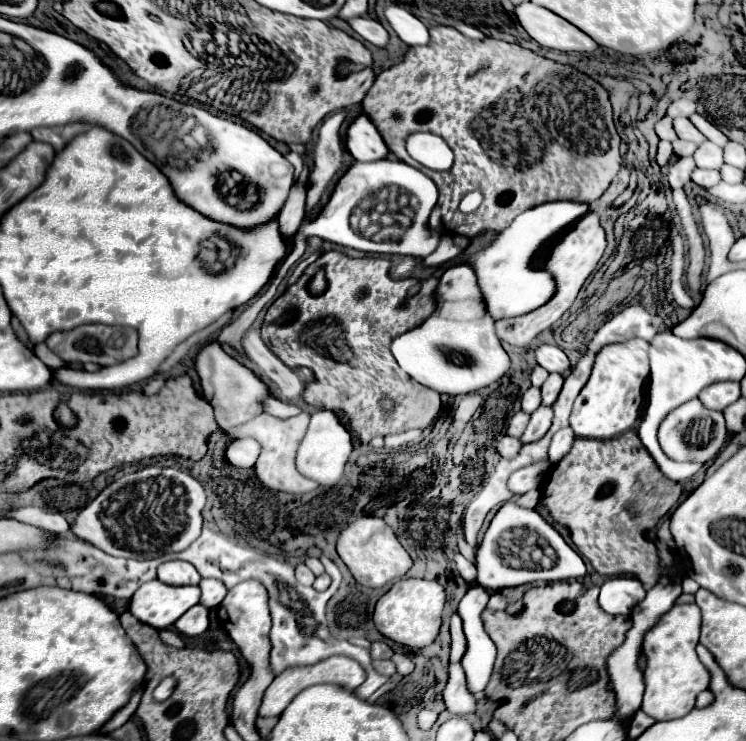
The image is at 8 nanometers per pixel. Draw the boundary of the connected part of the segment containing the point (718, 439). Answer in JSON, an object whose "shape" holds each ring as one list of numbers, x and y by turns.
{"shape":[[691,399,681,407,673,409,667,419,659,427,659,443,667,457,675,461,701,461,709,463,721,451,727,437,725,419,719,411,711,411,699,403,699,399]]}

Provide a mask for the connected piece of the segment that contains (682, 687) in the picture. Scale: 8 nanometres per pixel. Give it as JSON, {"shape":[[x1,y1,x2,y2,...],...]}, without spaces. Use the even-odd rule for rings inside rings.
{"shape":[[695,603,689,605,673,605,667,613,659,617,659,621,645,633,643,637,643,653,645,653,645,695,641,703,641,711,653,717,655,721,669,721,687,715,695,707,695,697,709,687,709,671,697,657,697,643,699,643,699,629,701,629,701,609]]}

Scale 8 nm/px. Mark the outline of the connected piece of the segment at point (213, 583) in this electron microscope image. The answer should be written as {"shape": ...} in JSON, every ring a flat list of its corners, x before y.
{"shape":[[201,579,199,589,201,589,201,603,209,609,215,609,227,595,227,587,217,579]]}

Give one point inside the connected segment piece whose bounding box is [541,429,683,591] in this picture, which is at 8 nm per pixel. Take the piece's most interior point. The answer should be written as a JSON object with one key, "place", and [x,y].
{"place":[614,545]}

